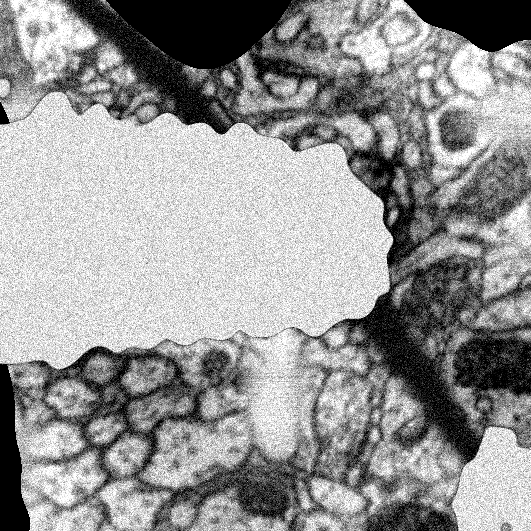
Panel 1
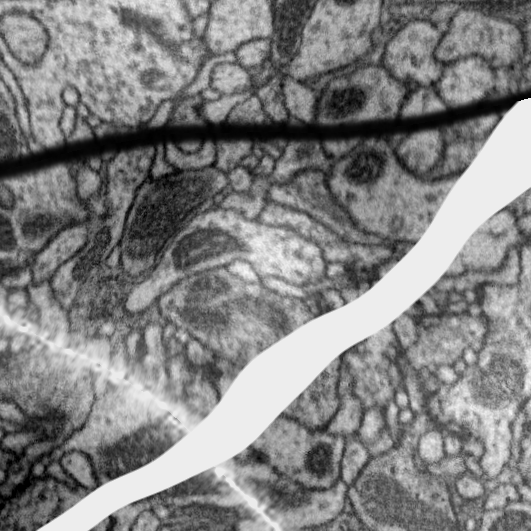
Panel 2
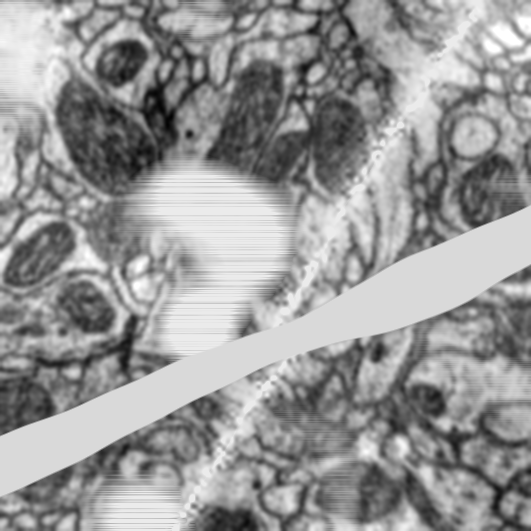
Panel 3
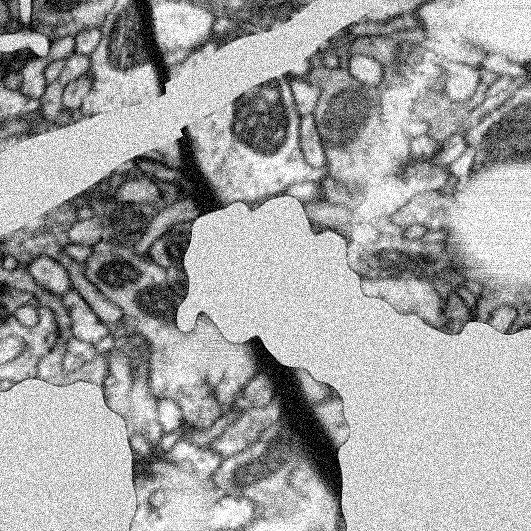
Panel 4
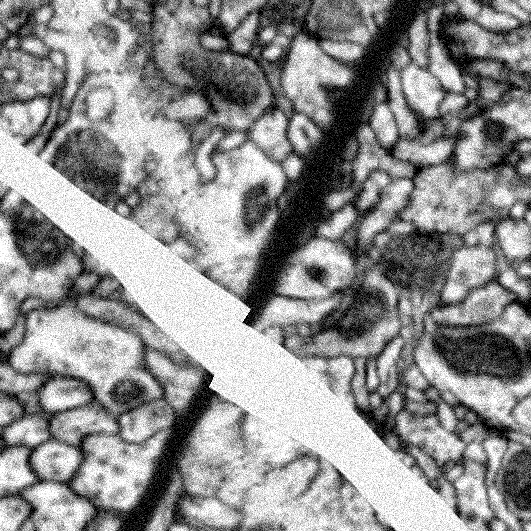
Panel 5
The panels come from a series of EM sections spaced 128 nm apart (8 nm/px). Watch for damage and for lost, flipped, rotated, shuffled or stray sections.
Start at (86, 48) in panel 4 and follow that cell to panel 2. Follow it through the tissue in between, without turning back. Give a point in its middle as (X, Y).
(76, 463)

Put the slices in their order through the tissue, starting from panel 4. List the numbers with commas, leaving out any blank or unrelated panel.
4, 2, 5, 1, 3

